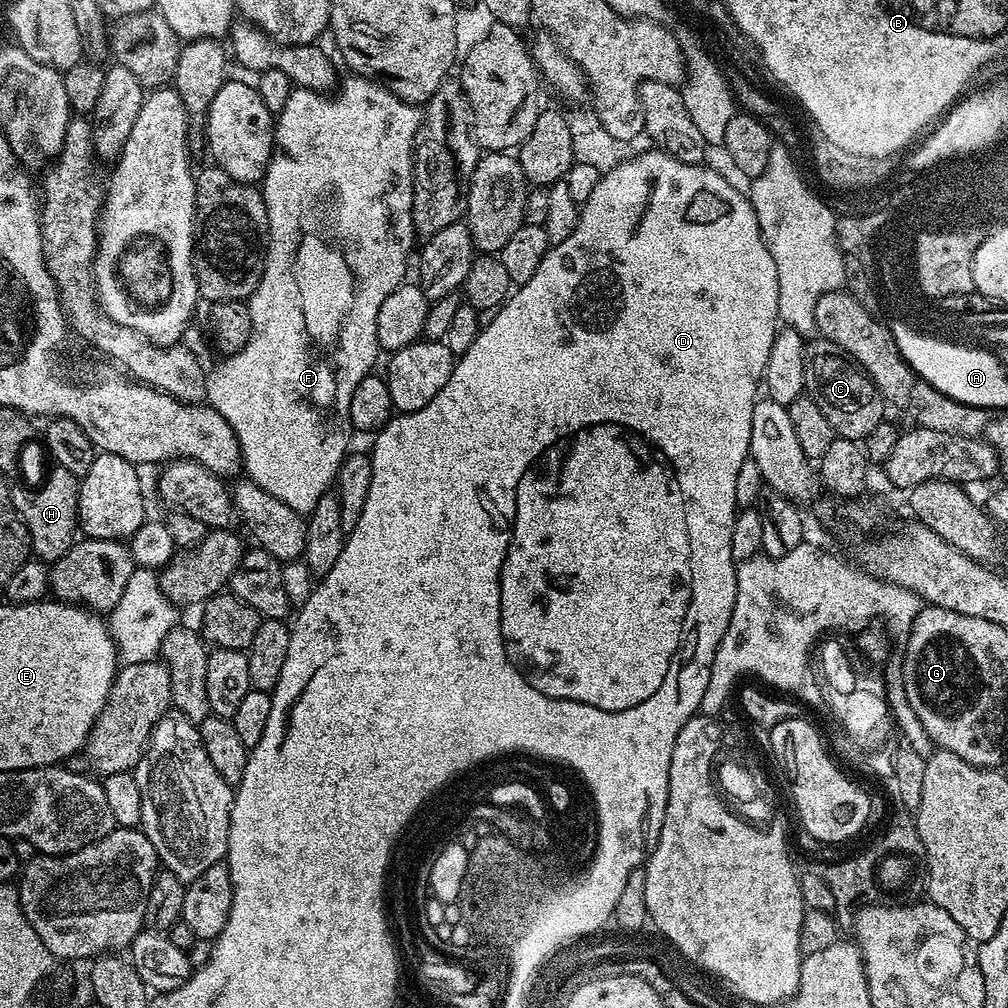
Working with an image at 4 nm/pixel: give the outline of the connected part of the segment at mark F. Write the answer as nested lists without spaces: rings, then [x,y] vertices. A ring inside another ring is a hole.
[[[348,74],[348,77],[339,81],[338,87],[334,94],[325,94],[323,92],[315,92],[312,89],[304,89],[293,87],[290,98],[286,98],[286,106],[282,109],[274,120],[274,131],[272,134],[272,153],[270,154],[270,162],[266,166],[266,174],[262,181],[262,191],[264,194],[264,201],[266,202],[266,210],[268,211],[268,247],[264,257],[264,273],[258,282],[258,286],[252,295],[248,297],[246,303],[250,312],[250,330],[249,340],[242,346],[240,352],[236,352],[224,358],[224,361],[217,366],[216,369],[207,373],[206,379],[208,381],[208,394],[206,397],[207,403],[218,414],[222,414],[222,418],[226,418],[226,422],[230,422],[230,426],[234,430],[234,434],[240,443],[240,458],[242,461],[243,471],[246,473],[247,479],[256,483],[262,490],[266,490],[266,494],[274,494],[274,498],[278,498],[278,502],[286,502],[286,506],[290,506],[290,510],[301,514],[307,514],[314,510],[314,506],[318,506],[318,498],[322,498],[333,487],[336,474],[340,471],[340,464],[343,462],[346,453],[349,451],[348,443],[354,437],[354,429],[352,420],[348,416],[350,414],[350,398],[354,394],[354,389],[358,386],[358,382],[362,382],[362,378],[366,378],[373,371],[372,368],[376,364],[376,355],[381,355],[382,349],[378,342],[378,309],[381,308],[382,302],[386,302],[386,298],[390,298],[390,294],[394,294],[394,290],[399,288],[401,284],[405,283],[408,272],[408,255],[412,252],[412,243],[418,240],[418,233],[414,222],[412,221],[412,154],[416,146],[416,132],[420,128],[422,119],[422,112],[417,105],[408,104],[405,100],[400,100],[396,95],[385,88],[383,84],[369,80],[366,76],[358,76],[355,74]],[[316,280],[324,280],[324,296],[328,299],[328,304],[332,308],[340,308],[340,313],[337,314],[336,320],[340,323],[340,329],[336,332],[336,349],[333,352],[312,352],[312,287],[315,286]]]

